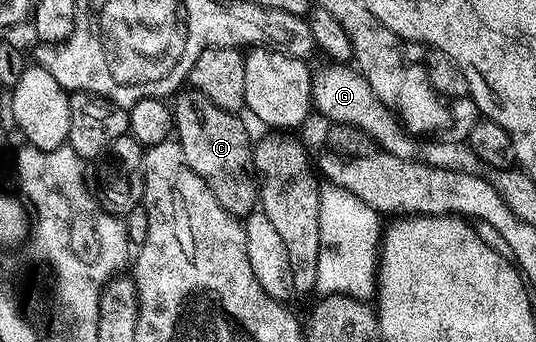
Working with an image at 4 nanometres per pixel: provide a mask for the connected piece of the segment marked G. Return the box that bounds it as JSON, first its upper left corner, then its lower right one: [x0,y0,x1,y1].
[312,64,485,174]

